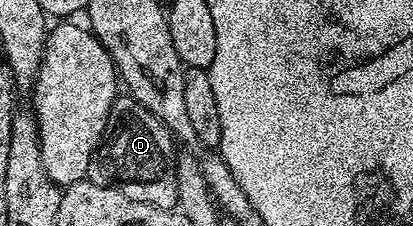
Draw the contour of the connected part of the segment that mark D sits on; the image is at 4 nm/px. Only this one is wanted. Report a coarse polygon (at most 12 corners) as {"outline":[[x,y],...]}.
{"outline":[[131,95],[110,107],[87,180],[176,209],[178,145]]}

